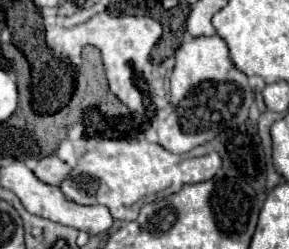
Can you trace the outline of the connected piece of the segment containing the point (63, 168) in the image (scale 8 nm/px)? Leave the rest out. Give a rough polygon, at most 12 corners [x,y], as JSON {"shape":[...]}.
{"shape":[[55,155],[41,159],[35,175],[47,185],[61,185],[71,167]]}

